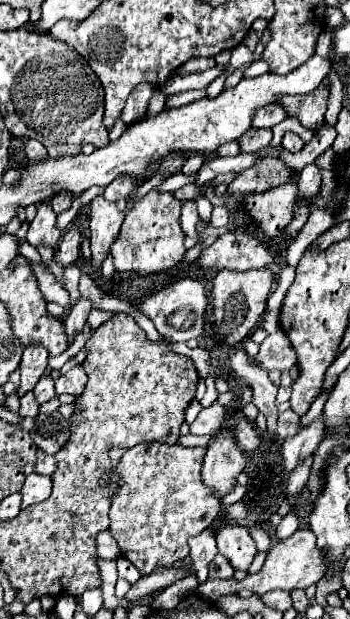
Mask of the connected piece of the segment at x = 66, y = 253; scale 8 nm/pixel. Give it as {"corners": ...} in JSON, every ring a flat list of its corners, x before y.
{"corners":[[71,227,71,229,63,235,63,239,61,239,61,243,59,243,57,251,55,251,55,261,57,261,59,265,63,265,63,267,65,267,65,265,73,265,73,263,79,259,81,243,83,243,83,235,81,235,79,227]]}

